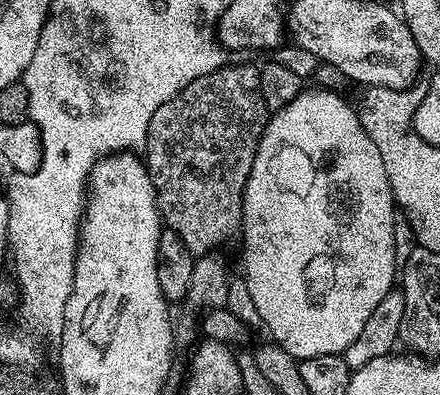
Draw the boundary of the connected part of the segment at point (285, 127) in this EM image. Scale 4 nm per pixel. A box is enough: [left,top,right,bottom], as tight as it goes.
[239,87,399,362]

